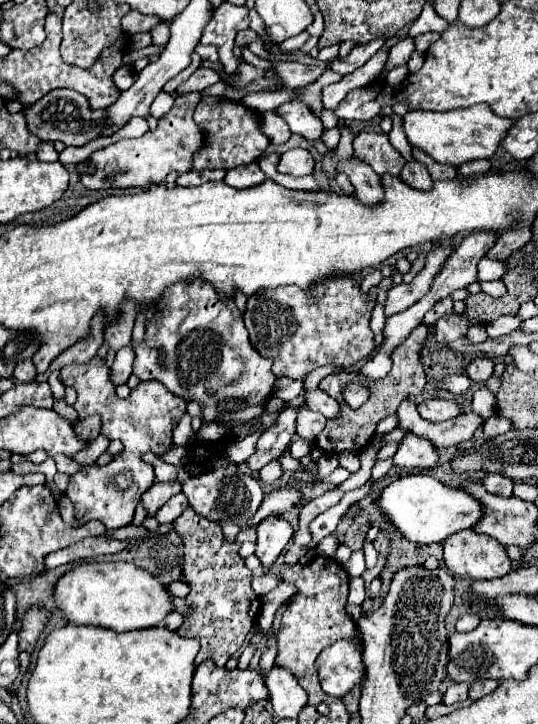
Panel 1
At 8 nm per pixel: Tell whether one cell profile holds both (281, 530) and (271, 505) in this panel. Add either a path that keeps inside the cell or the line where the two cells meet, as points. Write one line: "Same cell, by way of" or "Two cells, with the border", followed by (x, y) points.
Two cells, with the border (256, 527), (260, 522), (265, 521), (267, 517), (285, 516)

